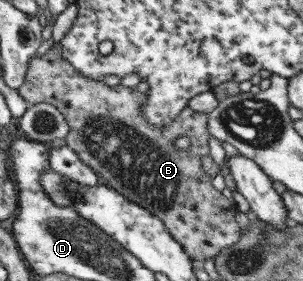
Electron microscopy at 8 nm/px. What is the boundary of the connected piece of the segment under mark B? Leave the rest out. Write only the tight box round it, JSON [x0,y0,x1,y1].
[16,43,242,263]

